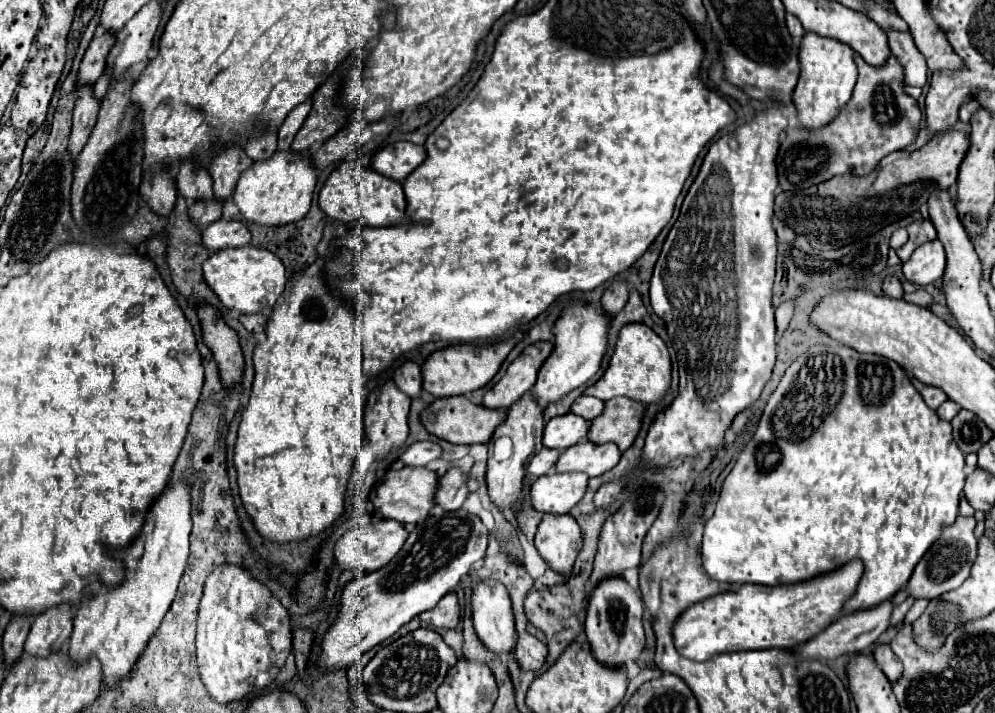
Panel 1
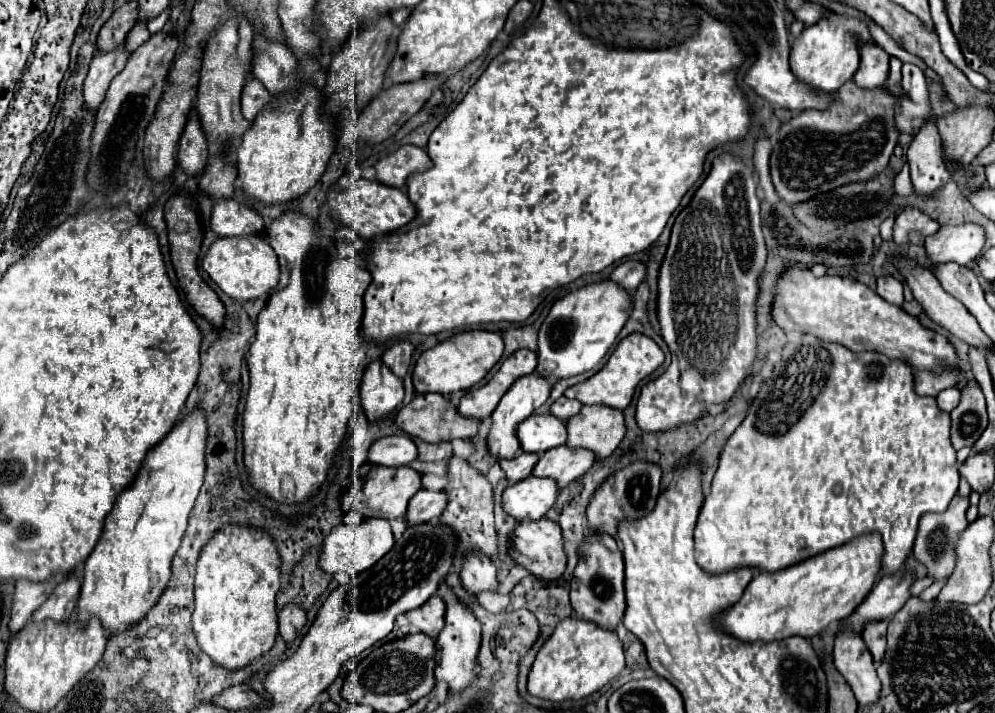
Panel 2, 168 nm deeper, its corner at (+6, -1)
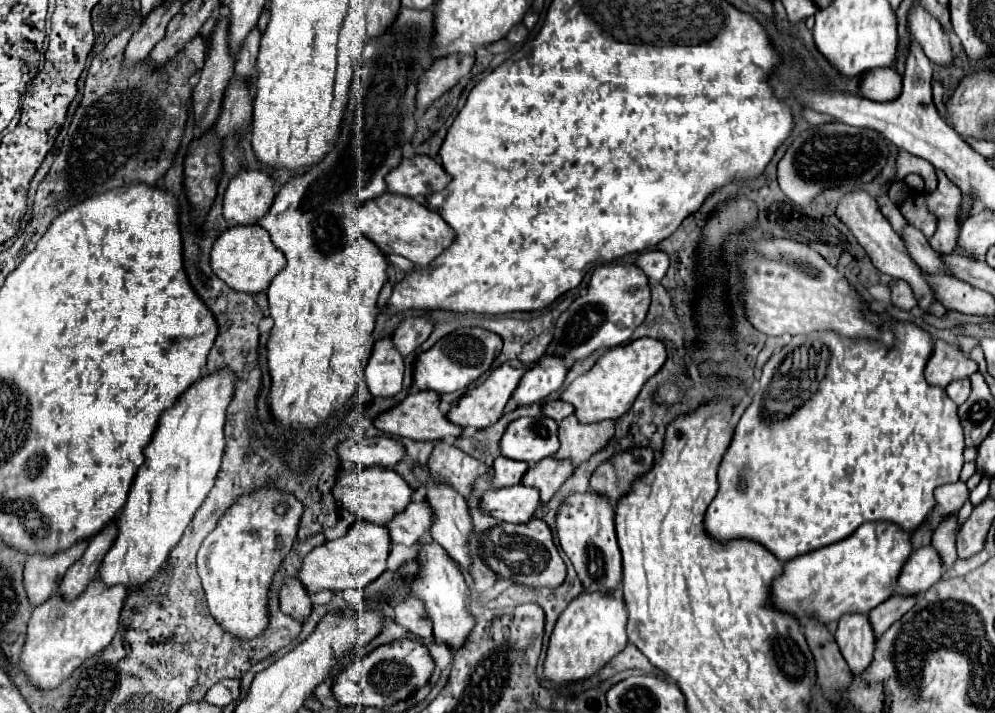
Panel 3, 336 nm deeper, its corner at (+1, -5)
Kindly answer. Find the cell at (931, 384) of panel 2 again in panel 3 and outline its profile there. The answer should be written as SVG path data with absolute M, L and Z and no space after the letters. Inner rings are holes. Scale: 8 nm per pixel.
M935 340L933 356L925 368L925 378L929 384L947 388L951 380L969 378L973 372L977 372L977 364L963 350L947 344L945 340Z

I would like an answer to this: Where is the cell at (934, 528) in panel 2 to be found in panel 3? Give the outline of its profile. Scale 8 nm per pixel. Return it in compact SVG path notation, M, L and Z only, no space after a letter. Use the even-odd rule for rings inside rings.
M953 482L953 484L943 484L935 490L935 510L929 514L929 522L933 528L939 526L939 522L947 516L957 512L969 498L969 490L965 482Z

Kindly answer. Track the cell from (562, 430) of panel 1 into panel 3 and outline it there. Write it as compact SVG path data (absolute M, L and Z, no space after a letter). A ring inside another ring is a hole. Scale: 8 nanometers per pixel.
M547 416L517 418L509 422L499 440L501 456L527 462L529 466L537 464L547 456L553 456L557 448L557 422Z

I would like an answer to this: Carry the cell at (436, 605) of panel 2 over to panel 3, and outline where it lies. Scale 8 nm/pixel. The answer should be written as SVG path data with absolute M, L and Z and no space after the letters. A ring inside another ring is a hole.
M407 596L403 602L393 606L393 612L395 612L395 624L427 640L433 636L431 620L427 618L427 612L417 596Z

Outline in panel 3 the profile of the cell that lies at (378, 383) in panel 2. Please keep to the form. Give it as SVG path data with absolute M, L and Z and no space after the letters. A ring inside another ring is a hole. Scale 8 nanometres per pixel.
M391 338L375 342L369 364L365 368L365 380L373 396L395 396L403 382L403 356L393 346Z

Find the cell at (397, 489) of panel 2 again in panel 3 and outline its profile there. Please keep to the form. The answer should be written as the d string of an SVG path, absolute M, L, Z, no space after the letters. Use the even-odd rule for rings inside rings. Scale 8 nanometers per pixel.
M355 468L351 472L341 472L335 486L333 486L333 498L339 506L353 512L359 520L367 520L373 524L387 524L395 516L395 512L405 510L405 506L411 502L413 490L407 486L407 482L391 468Z

